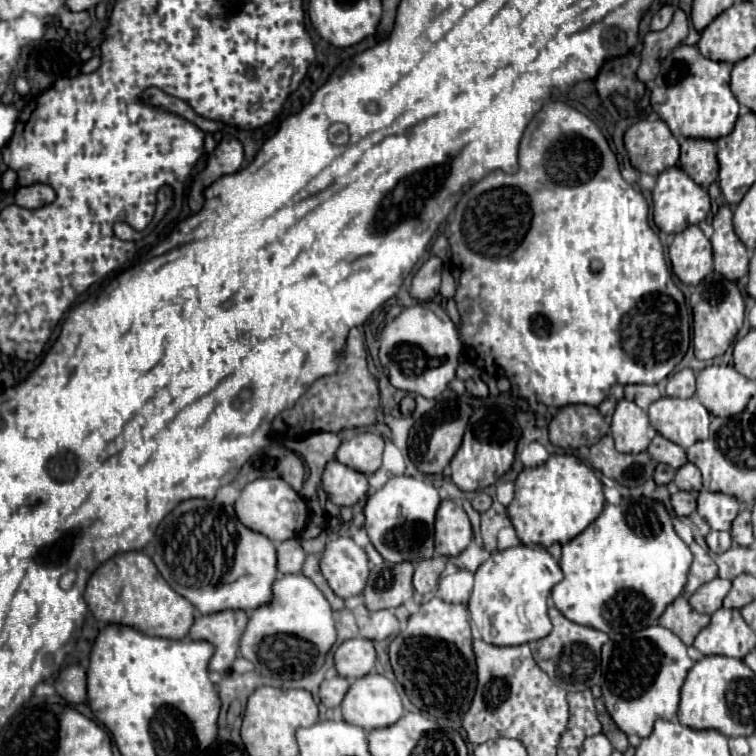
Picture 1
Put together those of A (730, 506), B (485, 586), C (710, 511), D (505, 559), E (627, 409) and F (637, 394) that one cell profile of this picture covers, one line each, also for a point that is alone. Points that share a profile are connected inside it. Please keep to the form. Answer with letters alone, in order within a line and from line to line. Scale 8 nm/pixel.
A C
B D
E
F

